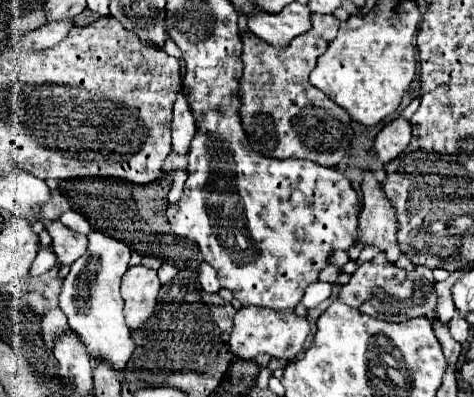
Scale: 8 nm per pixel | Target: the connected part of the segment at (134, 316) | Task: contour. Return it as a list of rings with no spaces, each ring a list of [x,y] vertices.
[[[131,266],[121,282],[121,296],[125,300],[125,318],[131,330],[141,330],[153,316],[159,294],[159,278],[155,270],[145,266]]]

